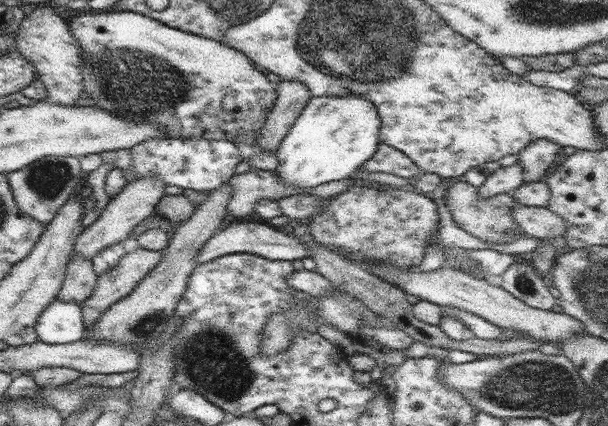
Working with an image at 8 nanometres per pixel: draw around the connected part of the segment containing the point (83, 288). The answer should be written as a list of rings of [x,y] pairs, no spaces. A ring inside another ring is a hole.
[[[71,257],[58,301],[76,301],[80,304],[90,297],[97,284],[98,275],[93,271],[93,261],[84,257]]]

